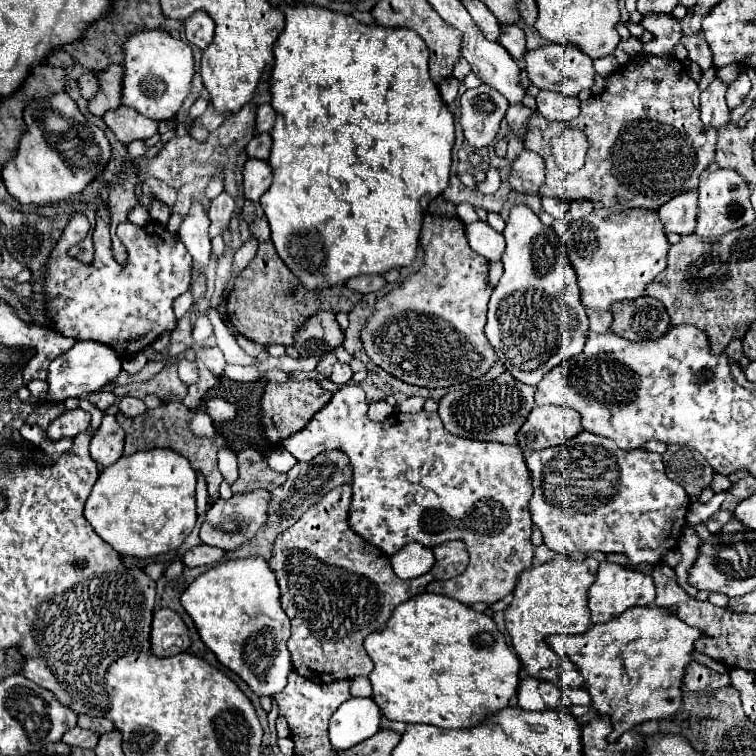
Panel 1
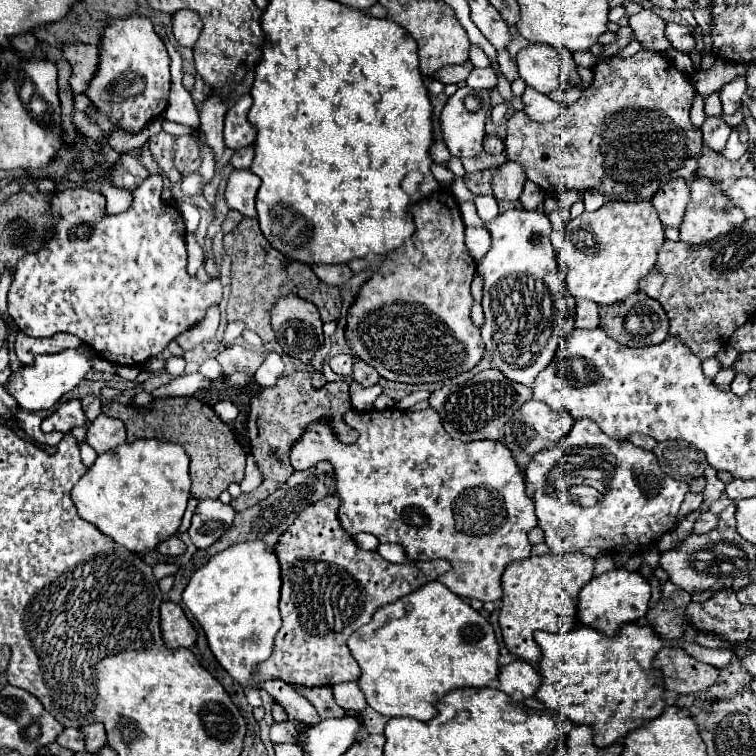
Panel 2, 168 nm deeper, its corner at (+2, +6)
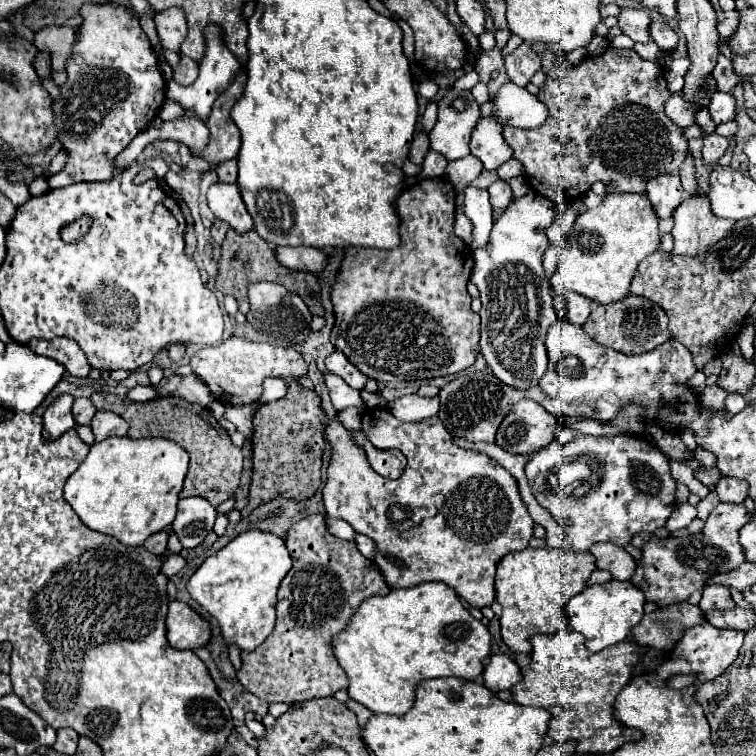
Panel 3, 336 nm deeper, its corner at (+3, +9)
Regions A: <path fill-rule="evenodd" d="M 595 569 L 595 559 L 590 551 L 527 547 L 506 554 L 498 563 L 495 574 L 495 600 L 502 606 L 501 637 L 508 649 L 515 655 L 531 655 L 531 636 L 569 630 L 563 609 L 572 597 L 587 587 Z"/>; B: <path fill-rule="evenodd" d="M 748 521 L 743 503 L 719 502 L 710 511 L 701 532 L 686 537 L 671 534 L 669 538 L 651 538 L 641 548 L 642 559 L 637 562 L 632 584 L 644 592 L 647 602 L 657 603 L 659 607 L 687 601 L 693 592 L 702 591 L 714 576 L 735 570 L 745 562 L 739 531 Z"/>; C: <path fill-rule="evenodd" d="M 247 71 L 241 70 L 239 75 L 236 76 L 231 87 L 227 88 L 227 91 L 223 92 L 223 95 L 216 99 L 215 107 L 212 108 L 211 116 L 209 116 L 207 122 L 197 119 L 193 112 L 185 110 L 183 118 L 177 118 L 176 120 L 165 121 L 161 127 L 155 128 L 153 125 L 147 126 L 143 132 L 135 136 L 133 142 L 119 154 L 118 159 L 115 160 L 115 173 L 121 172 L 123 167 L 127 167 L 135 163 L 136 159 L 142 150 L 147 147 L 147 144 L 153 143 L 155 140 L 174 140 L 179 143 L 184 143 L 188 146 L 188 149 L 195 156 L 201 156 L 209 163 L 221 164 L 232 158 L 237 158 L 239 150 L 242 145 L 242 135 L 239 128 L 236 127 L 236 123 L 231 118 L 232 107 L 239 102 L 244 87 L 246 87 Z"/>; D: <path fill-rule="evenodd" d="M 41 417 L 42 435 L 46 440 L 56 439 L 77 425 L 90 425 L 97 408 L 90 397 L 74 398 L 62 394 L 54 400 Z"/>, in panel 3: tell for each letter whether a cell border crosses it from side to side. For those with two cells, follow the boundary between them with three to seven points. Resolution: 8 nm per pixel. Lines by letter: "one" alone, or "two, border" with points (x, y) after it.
A: one
B: one
C: two, border (206, 122), (205, 125), (209, 132), (209, 139), (200, 155)
D: two, border (75, 398), (71, 407), (71, 413), (76, 425)

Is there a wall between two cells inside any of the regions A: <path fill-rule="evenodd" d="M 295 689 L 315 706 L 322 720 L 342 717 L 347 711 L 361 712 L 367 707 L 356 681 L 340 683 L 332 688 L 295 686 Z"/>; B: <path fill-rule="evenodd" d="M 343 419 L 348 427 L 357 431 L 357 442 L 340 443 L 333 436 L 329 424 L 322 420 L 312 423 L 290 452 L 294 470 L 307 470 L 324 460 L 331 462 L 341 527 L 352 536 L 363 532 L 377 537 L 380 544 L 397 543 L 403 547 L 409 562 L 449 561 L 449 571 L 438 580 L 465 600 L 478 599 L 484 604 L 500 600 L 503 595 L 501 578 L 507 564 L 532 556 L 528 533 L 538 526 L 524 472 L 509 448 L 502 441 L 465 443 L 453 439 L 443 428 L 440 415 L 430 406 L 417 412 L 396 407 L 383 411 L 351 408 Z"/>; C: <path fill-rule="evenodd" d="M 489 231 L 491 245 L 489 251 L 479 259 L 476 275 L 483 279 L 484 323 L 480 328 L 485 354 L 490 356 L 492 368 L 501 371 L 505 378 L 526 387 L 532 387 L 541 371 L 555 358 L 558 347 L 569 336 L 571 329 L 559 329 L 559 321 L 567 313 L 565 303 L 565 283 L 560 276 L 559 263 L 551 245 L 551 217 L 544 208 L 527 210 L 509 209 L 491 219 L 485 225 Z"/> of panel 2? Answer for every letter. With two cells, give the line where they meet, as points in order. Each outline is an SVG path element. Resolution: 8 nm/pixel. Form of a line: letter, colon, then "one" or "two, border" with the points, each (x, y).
A: two, border (332, 687), (332, 698), (343, 713)
B: one
C: one

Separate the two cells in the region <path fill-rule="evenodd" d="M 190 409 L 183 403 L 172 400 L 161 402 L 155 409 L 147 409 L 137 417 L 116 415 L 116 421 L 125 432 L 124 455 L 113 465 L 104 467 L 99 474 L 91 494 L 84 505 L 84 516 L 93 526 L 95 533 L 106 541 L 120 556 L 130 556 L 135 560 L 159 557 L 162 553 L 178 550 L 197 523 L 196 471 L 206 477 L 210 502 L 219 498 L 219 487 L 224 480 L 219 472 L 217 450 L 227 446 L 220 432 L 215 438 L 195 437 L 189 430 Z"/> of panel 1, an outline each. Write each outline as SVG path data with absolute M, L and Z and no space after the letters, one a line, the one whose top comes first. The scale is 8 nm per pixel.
M172 400L161 402L159 407L155 409L147 409L143 414L137 417L126 417L122 414L116 415L116 421L125 432L124 437L124 455L131 455L142 450L155 448L172 449L179 455L187 458L193 470L203 473L206 477L208 494L210 502L215 502L219 498L219 487L224 480L223 475L219 472L217 450L227 446L226 439L222 437L220 432L216 432L215 438L195 437L189 430L190 409L185 407L183 403Z
M155 448L142 450L142 452L137 452L129 456L120 456L113 465L104 468L105 469L103 469L99 474L95 485L93 485L91 494L84 505L85 519L91 523L95 533L97 533L103 541L106 541L110 547L113 547L114 551L117 551L120 556L130 556L135 558L135 560L144 560L149 557L158 558L162 553L164 554L178 550L181 545L183 545L185 539L189 537L191 531L193 531L193 527L195 527L195 523L197 523L197 517L199 515L196 507L196 470L192 469L189 460L182 455L179 455L179 453L172 451L172 449Z

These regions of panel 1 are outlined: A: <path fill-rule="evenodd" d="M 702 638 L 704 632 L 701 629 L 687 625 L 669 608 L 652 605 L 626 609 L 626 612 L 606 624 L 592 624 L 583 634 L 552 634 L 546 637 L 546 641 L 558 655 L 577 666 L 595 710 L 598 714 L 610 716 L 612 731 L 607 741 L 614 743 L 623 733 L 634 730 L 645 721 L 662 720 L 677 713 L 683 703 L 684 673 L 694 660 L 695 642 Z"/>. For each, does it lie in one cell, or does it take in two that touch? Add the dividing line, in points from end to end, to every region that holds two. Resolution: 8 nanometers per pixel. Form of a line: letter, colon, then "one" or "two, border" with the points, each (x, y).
A: one

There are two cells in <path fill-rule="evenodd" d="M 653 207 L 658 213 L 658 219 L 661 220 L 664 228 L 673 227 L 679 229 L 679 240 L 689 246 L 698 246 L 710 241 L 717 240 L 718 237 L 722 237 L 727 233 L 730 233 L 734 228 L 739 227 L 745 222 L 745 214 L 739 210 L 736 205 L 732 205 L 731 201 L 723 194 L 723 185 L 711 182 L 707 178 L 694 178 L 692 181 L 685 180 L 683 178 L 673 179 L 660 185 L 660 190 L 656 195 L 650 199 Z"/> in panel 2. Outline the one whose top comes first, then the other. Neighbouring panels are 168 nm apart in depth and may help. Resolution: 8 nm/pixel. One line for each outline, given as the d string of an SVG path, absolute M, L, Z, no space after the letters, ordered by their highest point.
M683 178L673 179L660 185L660 190L650 199L653 207L658 213L658 219L661 220L664 228L679 228L685 208L689 203L690 184Z
M707 178L689 181L690 198L679 229L679 240L689 246L698 246L717 240L745 222L745 214L723 194L723 185Z

